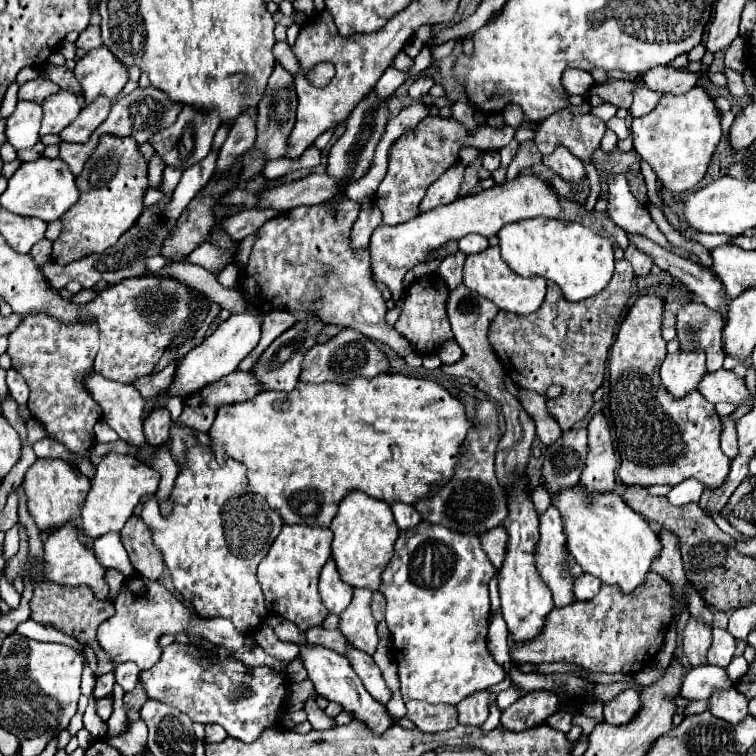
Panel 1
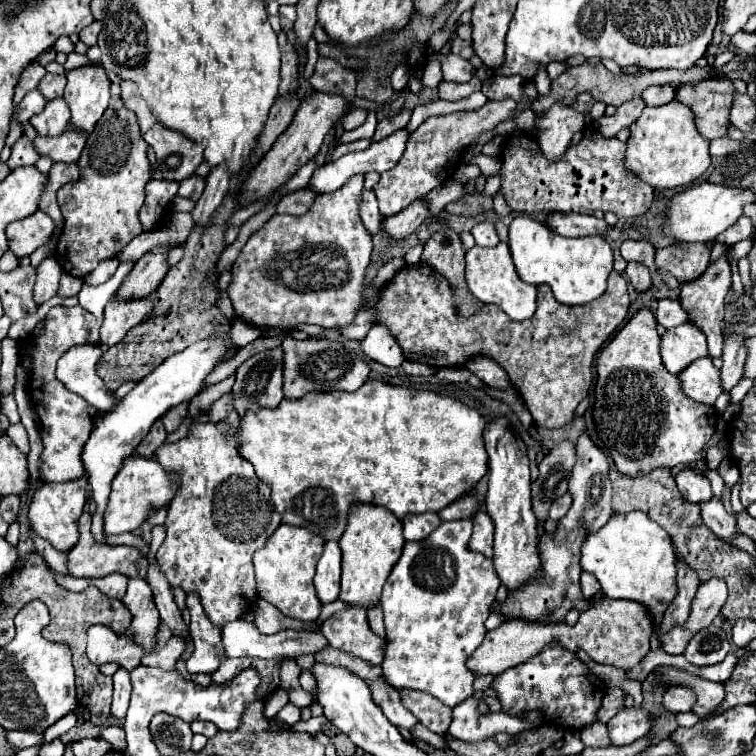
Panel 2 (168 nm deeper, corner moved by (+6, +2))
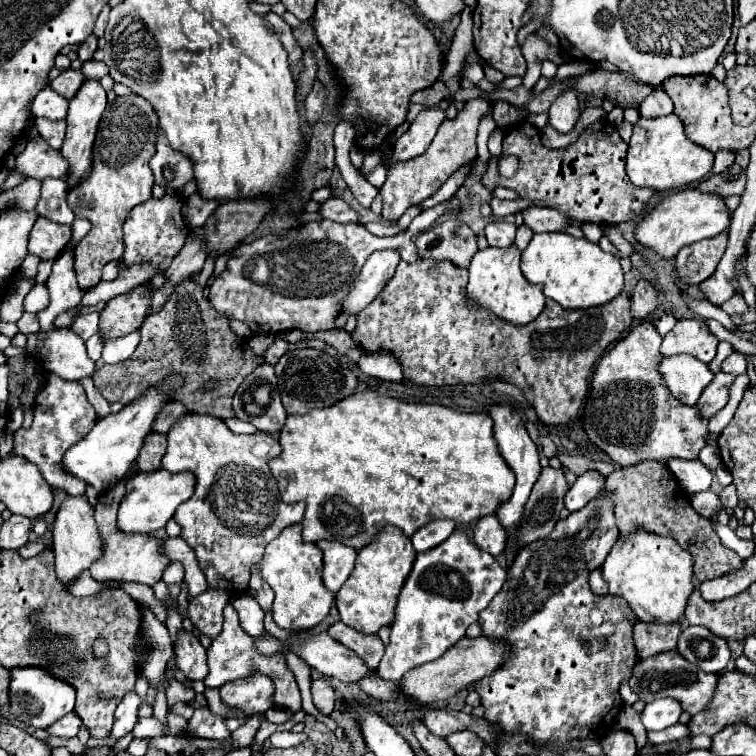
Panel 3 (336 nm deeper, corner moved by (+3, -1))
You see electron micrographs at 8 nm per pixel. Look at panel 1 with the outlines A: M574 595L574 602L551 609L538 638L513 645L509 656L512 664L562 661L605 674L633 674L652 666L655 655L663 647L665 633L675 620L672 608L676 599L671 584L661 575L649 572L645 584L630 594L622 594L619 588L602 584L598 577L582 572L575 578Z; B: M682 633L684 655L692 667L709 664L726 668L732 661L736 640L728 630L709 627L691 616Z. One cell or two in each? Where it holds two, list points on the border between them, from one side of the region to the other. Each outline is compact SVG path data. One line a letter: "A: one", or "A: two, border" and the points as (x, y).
A: two, border (602, 584), (589, 600), (576, 600)
B: two, border (712, 628), (710, 646), (705, 655), (706, 663)

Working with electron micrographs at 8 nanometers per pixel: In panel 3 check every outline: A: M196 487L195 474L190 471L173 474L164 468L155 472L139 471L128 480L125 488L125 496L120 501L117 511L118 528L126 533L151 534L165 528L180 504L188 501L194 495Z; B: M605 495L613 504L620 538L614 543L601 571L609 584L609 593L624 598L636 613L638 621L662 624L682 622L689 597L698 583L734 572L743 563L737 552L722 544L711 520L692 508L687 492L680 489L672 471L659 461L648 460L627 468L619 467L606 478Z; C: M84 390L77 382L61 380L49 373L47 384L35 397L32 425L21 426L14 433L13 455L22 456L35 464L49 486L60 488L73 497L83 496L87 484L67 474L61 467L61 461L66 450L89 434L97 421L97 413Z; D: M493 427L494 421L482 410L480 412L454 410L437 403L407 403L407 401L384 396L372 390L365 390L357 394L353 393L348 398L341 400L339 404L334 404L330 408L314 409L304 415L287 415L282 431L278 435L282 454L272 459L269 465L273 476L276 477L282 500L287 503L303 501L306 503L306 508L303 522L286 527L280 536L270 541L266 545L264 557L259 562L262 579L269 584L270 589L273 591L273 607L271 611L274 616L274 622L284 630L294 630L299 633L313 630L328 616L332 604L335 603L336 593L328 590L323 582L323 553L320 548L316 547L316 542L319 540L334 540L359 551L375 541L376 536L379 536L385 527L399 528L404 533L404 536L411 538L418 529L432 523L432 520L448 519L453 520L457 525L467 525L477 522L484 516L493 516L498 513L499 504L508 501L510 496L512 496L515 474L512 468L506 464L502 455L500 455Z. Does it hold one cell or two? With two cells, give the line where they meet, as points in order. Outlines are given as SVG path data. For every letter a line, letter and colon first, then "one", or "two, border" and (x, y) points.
A: one
B: two, border (620, 538), (639, 528), (670, 536), (691, 555), (694, 562), (694, 579), (698, 582)
C: one
D: two, border (301, 523), (302, 537), (306, 541), (315, 543)

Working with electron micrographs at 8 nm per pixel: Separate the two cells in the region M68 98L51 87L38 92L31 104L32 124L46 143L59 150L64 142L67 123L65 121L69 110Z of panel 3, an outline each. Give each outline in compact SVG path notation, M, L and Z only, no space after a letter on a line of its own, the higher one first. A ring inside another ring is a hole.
M51 87L44 88L38 92L31 104L32 118L43 117L52 121L65 120L69 110L68 98L60 96L60 93L52 90Z
M32 118L32 124L46 143L52 148L59 150L64 142L67 123L65 120L52 121L49 118Z

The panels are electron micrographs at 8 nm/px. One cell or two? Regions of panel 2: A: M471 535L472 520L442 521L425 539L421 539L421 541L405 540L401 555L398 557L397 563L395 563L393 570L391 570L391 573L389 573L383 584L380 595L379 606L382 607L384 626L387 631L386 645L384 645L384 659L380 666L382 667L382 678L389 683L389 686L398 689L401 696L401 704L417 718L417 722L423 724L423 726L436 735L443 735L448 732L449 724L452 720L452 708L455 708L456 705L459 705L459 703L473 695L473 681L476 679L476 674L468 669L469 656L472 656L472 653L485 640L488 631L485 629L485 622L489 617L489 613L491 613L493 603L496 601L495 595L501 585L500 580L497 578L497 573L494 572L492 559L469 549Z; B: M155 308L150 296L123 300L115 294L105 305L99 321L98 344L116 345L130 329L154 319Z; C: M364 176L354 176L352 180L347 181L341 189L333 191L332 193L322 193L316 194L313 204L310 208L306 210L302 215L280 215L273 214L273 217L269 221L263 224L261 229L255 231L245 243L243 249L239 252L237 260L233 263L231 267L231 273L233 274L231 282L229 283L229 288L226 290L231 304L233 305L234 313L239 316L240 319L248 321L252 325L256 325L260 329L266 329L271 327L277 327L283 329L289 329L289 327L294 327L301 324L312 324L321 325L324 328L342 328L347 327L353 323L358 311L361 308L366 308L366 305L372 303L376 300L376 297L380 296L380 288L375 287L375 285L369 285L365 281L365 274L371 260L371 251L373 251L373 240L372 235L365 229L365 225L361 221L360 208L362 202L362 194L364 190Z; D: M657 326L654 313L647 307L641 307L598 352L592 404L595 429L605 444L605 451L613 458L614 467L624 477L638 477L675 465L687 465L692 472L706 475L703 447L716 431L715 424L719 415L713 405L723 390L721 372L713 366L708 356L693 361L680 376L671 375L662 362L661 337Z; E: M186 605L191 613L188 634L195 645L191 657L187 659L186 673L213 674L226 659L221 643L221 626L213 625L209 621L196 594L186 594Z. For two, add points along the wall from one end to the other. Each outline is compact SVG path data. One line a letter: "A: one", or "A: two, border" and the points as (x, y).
A: two, border (398, 691), (411, 688), (417, 691), (428, 692), (451, 708)
B: one
C: one
D: two, border (678, 376), (681, 388), (691, 399), (712, 405)
E: one

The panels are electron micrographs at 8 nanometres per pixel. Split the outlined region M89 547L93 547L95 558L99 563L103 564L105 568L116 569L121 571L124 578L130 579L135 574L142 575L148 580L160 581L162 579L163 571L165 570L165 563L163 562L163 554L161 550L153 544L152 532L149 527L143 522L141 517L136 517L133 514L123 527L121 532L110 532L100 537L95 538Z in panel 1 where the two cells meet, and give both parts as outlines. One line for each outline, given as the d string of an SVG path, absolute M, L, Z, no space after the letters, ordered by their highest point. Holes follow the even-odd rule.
M133 514L120 532L123 547L129 554L136 574L148 580L160 581L165 563L161 550L153 544L152 532L141 517Z
M110 532L95 538L89 547L93 547L95 558L105 568L121 571L124 578L130 579L136 574L135 566L131 563L129 554L120 539L120 532Z

